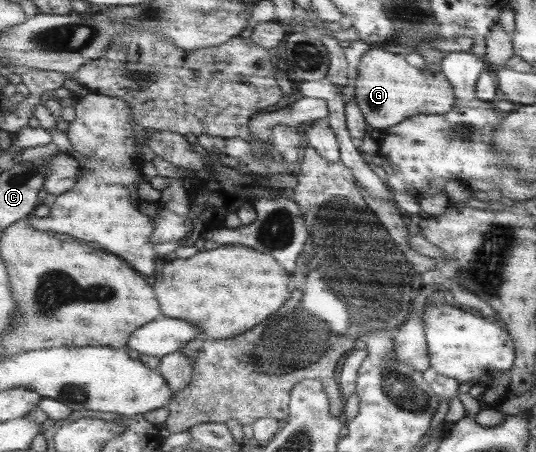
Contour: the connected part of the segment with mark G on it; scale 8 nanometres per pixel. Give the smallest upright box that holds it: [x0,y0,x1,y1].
[354,45,455,132]

